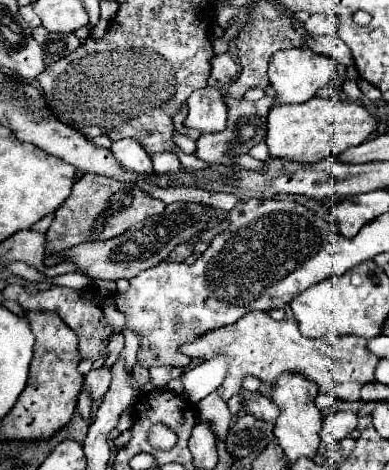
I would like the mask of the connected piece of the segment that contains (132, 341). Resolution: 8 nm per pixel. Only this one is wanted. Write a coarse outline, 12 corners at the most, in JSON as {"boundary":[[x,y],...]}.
{"boundary":[[130,327],[122,331],[126,337],[126,365],[134,367],[138,351],[138,333]]}

